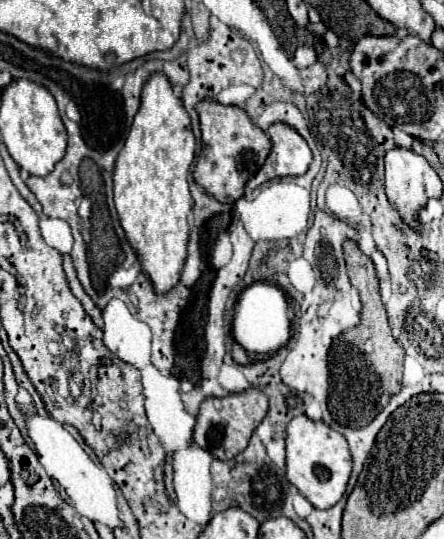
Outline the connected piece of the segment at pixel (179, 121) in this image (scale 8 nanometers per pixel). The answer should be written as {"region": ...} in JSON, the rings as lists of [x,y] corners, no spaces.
{"region":[[[157,71],[143,85],[141,107],[135,115],[127,141],[115,161],[115,175],[113,175],[115,207],[119,213],[121,227],[125,229],[125,235],[131,241],[135,253],[141,255],[141,267],[149,275],[157,293],[167,293],[171,287],[177,285],[187,257],[187,239],[189,239],[187,213],[193,207],[187,175],[193,157],[195,157],[195,135],[191,129],[191,117],[185,111],[181,97],[175,95],[167,75]]]}

